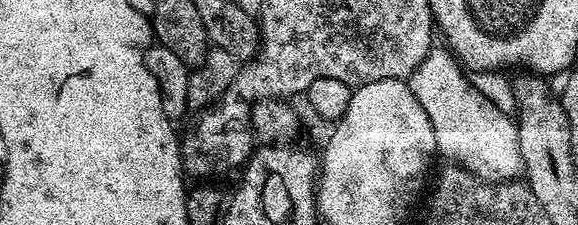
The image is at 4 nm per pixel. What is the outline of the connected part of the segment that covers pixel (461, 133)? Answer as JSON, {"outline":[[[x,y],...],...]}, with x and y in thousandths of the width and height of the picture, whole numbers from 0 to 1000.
{"outline":[[[747,209],[728,293],[711,320],[708,369],[721,453],[728,453],[728,489],[742,507],[761,680],[768,676],[779,716],[836,800],[891,809],[907,778],[893,538],[824,400],[810,324],[772,209]]]}

